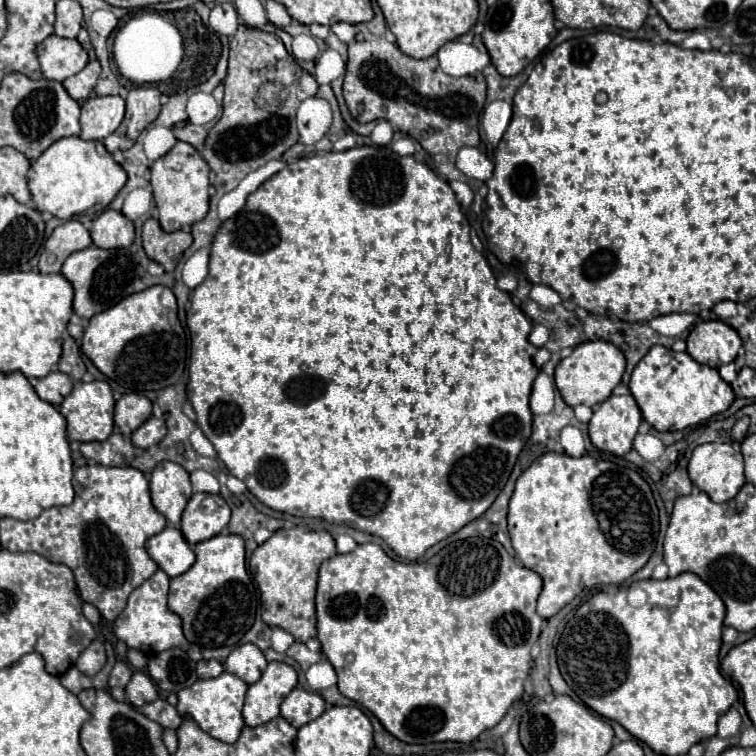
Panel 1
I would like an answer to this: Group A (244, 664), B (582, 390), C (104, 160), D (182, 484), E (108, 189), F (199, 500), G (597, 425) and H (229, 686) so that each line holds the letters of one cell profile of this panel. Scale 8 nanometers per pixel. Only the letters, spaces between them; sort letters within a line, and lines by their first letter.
A
B
C E
D
F
G
H

